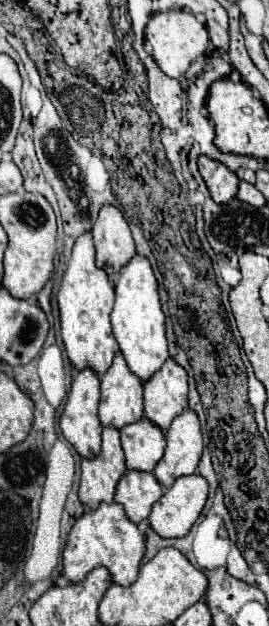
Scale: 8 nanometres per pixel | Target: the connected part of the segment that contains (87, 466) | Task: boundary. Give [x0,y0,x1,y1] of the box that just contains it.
[79,426,127,510]

